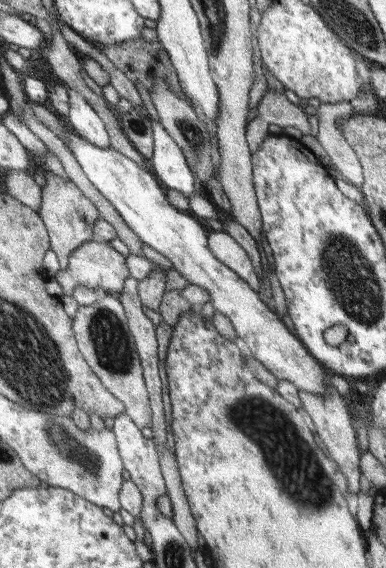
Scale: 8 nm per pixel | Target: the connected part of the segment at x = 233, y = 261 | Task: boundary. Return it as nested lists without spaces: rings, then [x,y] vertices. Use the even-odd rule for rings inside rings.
[[[221,230],[211,233],[208,241],[215,257],[231,270],[235,270],[245,282],[259,293],[262,281],[255,271],[252,257],[235,241],[235,238]]]

